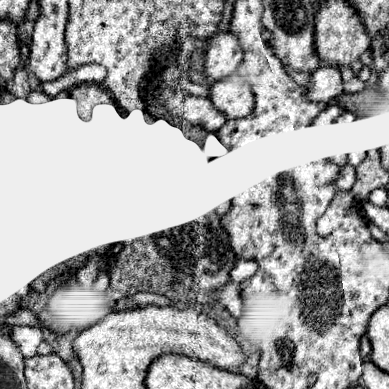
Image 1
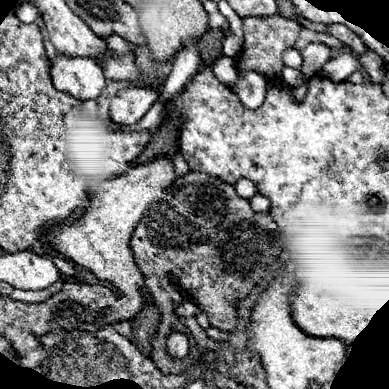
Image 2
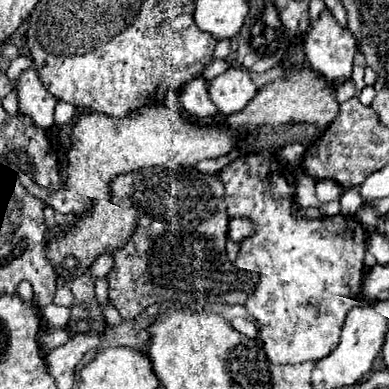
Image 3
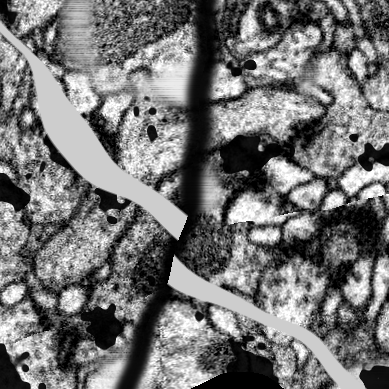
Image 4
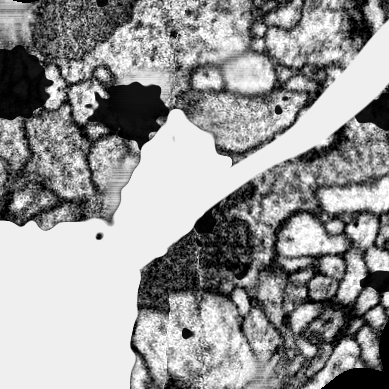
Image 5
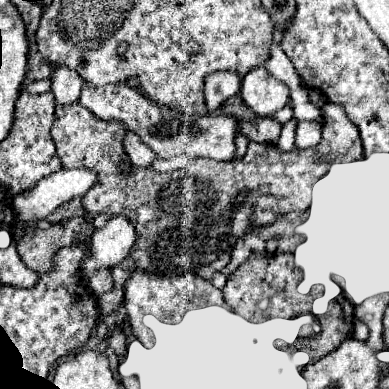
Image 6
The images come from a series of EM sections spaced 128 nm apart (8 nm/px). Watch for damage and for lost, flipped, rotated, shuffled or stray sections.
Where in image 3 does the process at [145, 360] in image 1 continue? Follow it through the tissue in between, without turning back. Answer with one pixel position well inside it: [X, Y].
[119, 384]

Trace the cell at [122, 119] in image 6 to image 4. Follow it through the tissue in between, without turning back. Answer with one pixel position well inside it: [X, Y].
[114, 107]

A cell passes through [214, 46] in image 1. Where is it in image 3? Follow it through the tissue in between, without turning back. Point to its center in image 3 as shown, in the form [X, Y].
[221, 12]

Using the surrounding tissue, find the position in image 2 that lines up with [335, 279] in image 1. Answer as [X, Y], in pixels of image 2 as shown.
[313, 130]

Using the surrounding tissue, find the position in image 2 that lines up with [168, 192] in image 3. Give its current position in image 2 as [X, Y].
[178, 210]

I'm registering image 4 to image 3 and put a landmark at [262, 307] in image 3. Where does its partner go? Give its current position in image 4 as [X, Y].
[248, 291]

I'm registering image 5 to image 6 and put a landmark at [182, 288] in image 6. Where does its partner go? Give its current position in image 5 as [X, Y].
[196, 291]

